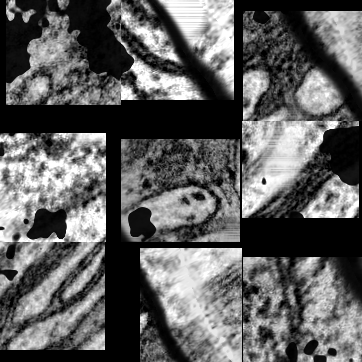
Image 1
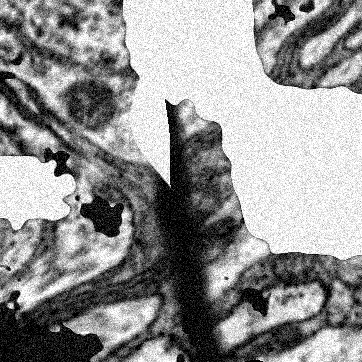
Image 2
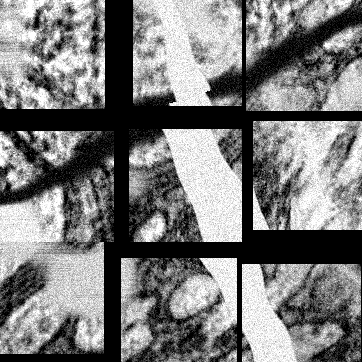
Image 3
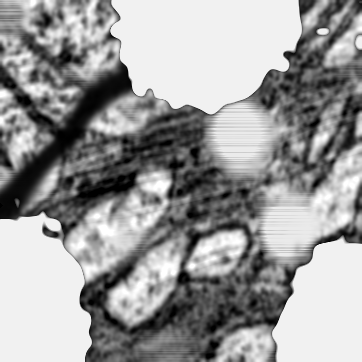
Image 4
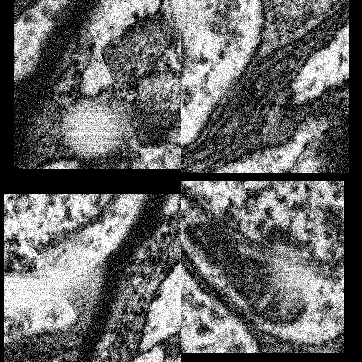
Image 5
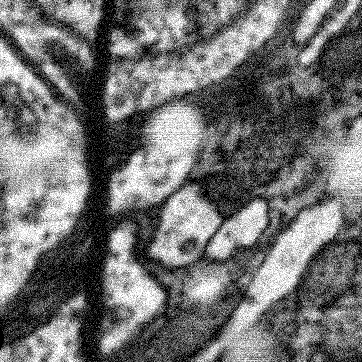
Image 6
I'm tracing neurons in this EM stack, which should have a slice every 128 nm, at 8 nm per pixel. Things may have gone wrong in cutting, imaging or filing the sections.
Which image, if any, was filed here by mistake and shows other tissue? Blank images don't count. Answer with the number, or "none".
none

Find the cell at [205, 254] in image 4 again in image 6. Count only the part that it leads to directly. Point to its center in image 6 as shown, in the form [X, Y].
[237, 234]

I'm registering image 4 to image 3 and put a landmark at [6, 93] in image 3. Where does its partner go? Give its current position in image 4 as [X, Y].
[38, 93]

